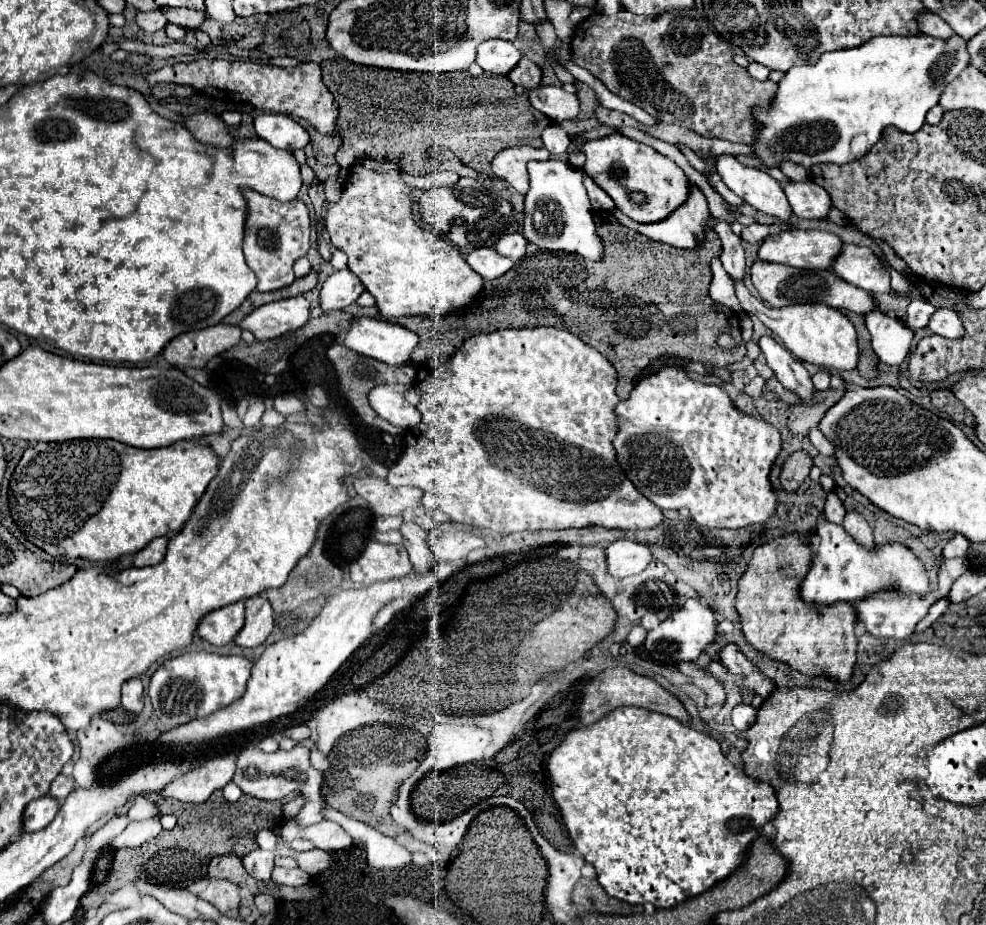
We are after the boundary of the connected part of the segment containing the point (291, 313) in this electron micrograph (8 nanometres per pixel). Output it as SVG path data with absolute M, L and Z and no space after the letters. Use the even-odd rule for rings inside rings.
M294 296L264 304L250 312L242 322L242 330L252 330L256 340L278 338L290 330L298 330L310 318L310 304L304 296Z

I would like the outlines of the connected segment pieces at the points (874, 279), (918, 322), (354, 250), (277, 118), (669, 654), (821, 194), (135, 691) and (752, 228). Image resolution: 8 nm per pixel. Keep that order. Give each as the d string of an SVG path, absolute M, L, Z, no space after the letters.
M846 244L832 268L842 280L858 288L864 288L866 292L890 292L890 272L882 266L878 256L866 246Z
M914 300L914 302L910 302L910 306L908 306L908 318L906 318L906 322L908 322L908 326L910 326L912 330L924 328L924 326L928 324L932 312L934 312L934 306L926 304L924 300Z
M362 160L350 168L350 176L342 190L340 202L328 206L326 230L332 244L348 256L348 268L376 298L378 314L382 318L428 316L432 320L444 320L446 316L462 308L474 306L476 298L484 290L484 280L466 264L454 244L444 240L440 234L418 226L412 210L410 192L412 188L404 184L402 172L396 164Z
M260 114L254 118L254 128L258 138L270 142L274 148L296 150L310 142L308 132L286 114Z
M686 600L686 604L674 612L672 616L668 616L664 622L660 622L660 626L656 626L654 630L648 632L644 648L648 650L648 654L658 660L660 664L674 664L674 662L692 662L700 656L700 652L714 642L716 638L716 616L714 616L714 608L704 602L704 600Z
M788 182L784 188L792 212L804 220L822 220L832 208L830 194L814 182Z
M130 678L122 684L122 708L132 714L140 714L142 706L142 682L140 678Z
M750 224L750 226L744 226L740 236L742 236L742 240L754 244L754 242L762 242L766 238L766 232L764 232L762 224Z

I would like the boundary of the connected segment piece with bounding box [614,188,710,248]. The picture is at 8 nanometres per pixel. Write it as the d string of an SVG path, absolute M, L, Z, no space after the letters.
M692 188L688 200L678 210L674 210L674 214L670 214L666 220L658 224L646 224L644 230L642 230L642 224L626 218L620 210L614 210L614 216L622 224L662 244L672 244L680 248L696 248L698 244L704 242L710 210L708 210L706 196L698 188Z

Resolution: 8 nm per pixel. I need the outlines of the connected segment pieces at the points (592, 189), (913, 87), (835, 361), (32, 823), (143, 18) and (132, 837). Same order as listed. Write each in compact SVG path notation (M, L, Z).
M584 176L584 186L588 190L588 198L590 198L594 210L614 210L612 198L590 176Z
M876 36L858 48L826 52L812 66L794 66L778 82L778 90L770 106L754 106L756 122L754 156L762 168L780 168L782 162L794 162L810 170L816 164L854 162L882 138L884 128L894 126L900 132L916 132L926 112L938 104L944 88L968 66L966 40L952 36L950 40L924 36Z
M736 282L736 296L740 300L740 306L758 316L772 332L776 332L784 346L802 362L814 364L818 368L834 370L834 372L846 372L854 370L858 364L858 342L856 342L856 330L852 322L836 308L830 308L826 304L812 302L806 304L792 304L784 308L770 308L762 300L754 298L748 288L740 282Z
M42 796L34 802L30 802L22 814L24 832L38 832L38 830L46 828L54 820L56 812L58 812L58 800L54 800L50 796Z
M156 10L156 12L138 12L136 22L144 32L156 32L156 30L164 28L168 20L164 18L164 14L160 10Z
M148 818L148 820L140 820L140 822L132 822L128 824L128 828L114 838L114 848L122 848L122 846L140 846L146 840L158 836L162 832L162 824L160 818Z

